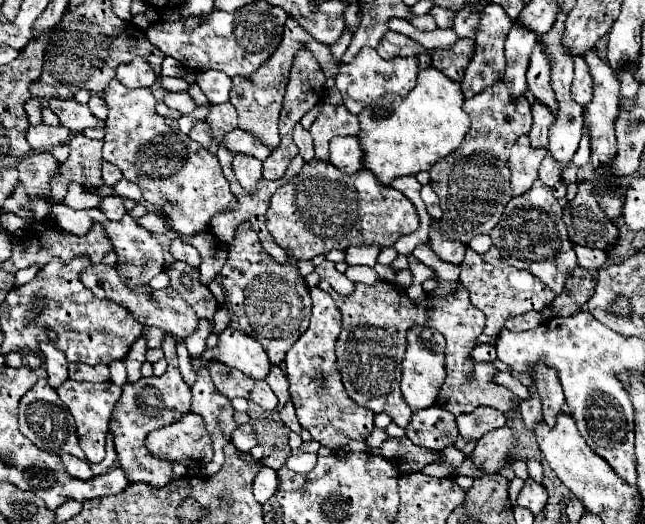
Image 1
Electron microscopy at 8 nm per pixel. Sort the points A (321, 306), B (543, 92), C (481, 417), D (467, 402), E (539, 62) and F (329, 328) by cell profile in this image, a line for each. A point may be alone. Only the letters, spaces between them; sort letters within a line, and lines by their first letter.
A F
B E
C
D

